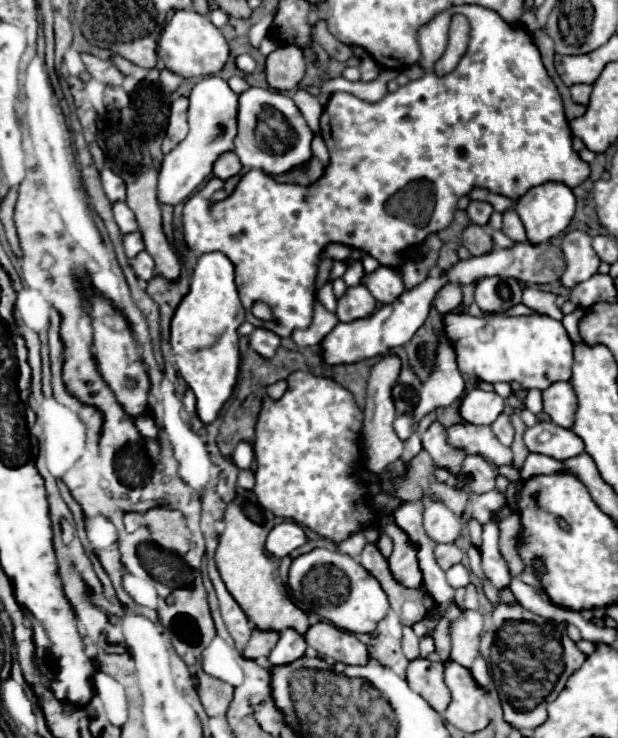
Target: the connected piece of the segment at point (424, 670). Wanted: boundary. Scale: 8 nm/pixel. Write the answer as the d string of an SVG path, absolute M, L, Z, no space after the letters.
M423 658L411 660L409 668L407 668L407 682L409 686L423 696L429 706L433 710L437 710L439 714L445 712L445 708L449 706L451 698L449 698L449 690L443 682L443 664L441 662L429 662Z

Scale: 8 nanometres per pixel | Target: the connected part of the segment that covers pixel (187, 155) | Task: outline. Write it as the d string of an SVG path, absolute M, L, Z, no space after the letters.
M207 76L197 82L189 94L189 134L173 148L161 164L157 198L161 204L175 206L187 200L199 184L211 174L213 162L225 152L233 150L233 138L237 136L237 94L219 76Z

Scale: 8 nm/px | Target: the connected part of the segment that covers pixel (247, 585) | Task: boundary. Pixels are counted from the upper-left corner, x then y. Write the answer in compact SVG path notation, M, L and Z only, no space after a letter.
M239 492L239 496L227 506L223 522L225 530L219 536L215 564L229 594L241 606L245 616L259 630L281 632L285 628L293 628L299 634L305 634L309 628L307 614L291 602L287 588L279 578L279 560L265 550L265 538L277 522L275 516L269 514L269 510L259 508Z

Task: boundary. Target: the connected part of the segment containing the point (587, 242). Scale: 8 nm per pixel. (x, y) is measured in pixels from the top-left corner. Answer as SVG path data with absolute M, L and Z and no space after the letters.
M567 232L563 238L563 254L567 262L567 270L561 276L561 284L567 288L573 288L581 280L591 278L599 268L599 258L591 246L591 236L587 232Z

